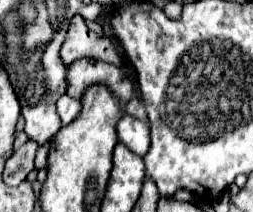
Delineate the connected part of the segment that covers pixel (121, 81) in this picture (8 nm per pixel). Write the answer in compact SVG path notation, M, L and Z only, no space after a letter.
M80 58L78 62L72 62L66 72L66 94L72 98L80 98L90 84L106 84L114 96L124 104L134 94L132 80L114 64L102 62L96 58Z

